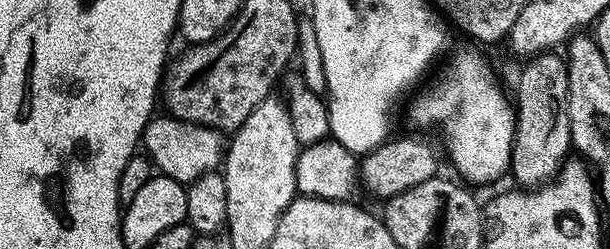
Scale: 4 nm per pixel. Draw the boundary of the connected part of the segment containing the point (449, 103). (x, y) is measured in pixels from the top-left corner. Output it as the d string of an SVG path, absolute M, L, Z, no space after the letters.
M460 50L456 59L417 96L408 110L408 118L416 126L428 130L431 126L444 129L444 146L452 157L452 166L461 179L472 182L492 182L509 173L512 164L512 145L516 140L516 111L513 103L504 95L502 87L492 75L492 66L476 50Z

